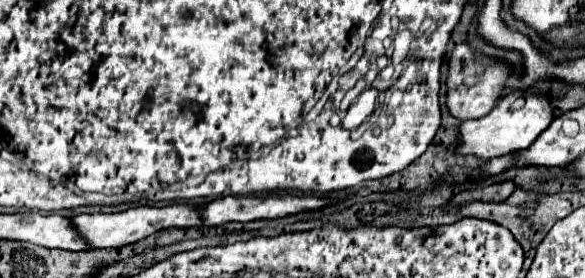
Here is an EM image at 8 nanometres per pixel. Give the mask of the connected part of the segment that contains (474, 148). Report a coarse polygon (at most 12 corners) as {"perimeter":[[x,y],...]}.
{"perimeter":[[546,95],[504,97],[462,121],[458,153],[492,159],[522,151],[552,123]]}

